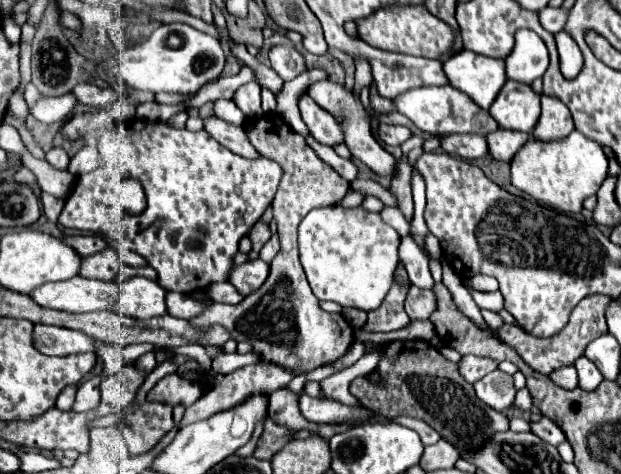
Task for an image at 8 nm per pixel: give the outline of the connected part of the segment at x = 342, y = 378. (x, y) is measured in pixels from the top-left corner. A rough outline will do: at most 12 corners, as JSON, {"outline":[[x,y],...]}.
{"outline":[[352,366],[320,382],[326,398],[340,400],[348,406],[364,408],[354,400],[348,386]]}

